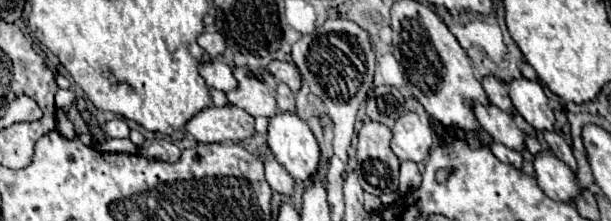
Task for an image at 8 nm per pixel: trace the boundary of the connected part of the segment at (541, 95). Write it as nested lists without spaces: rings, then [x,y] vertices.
[[[514,79],[508,85],[510,99],[518,113],[538,131],[554,131],[554,113],[540,83],[528,79]]]

